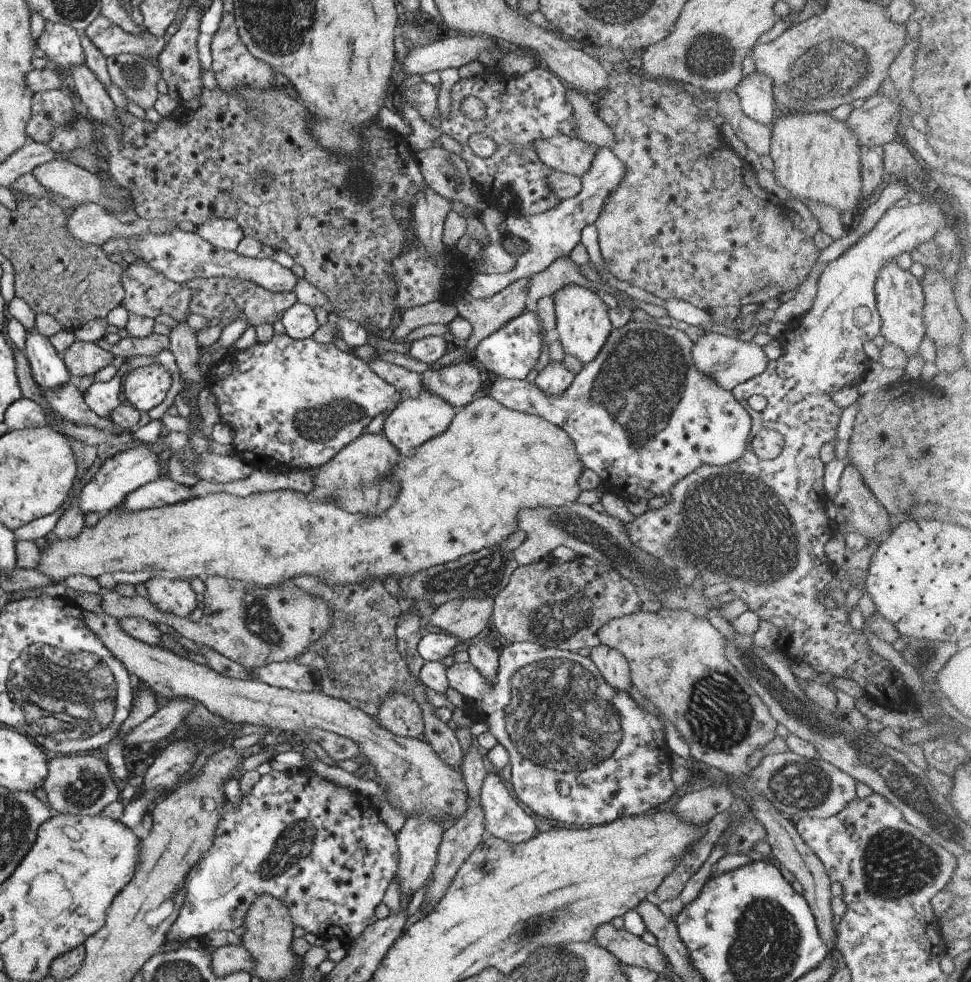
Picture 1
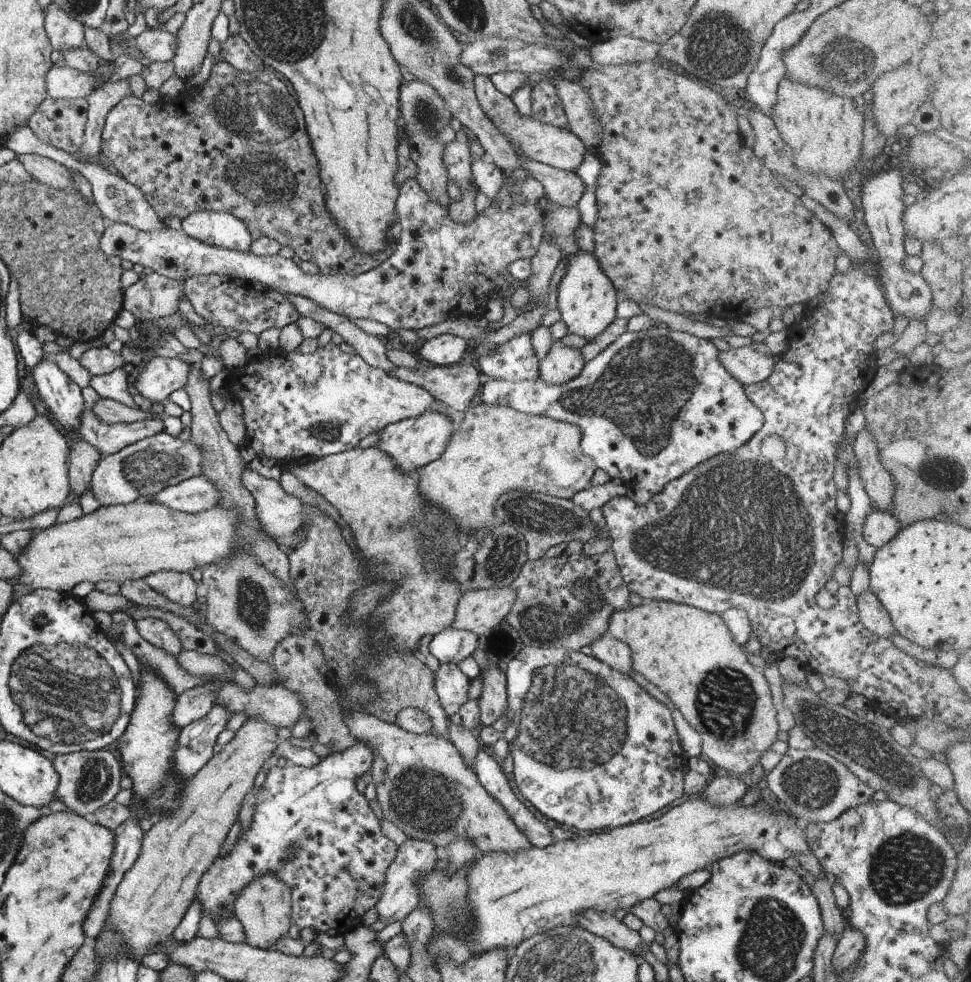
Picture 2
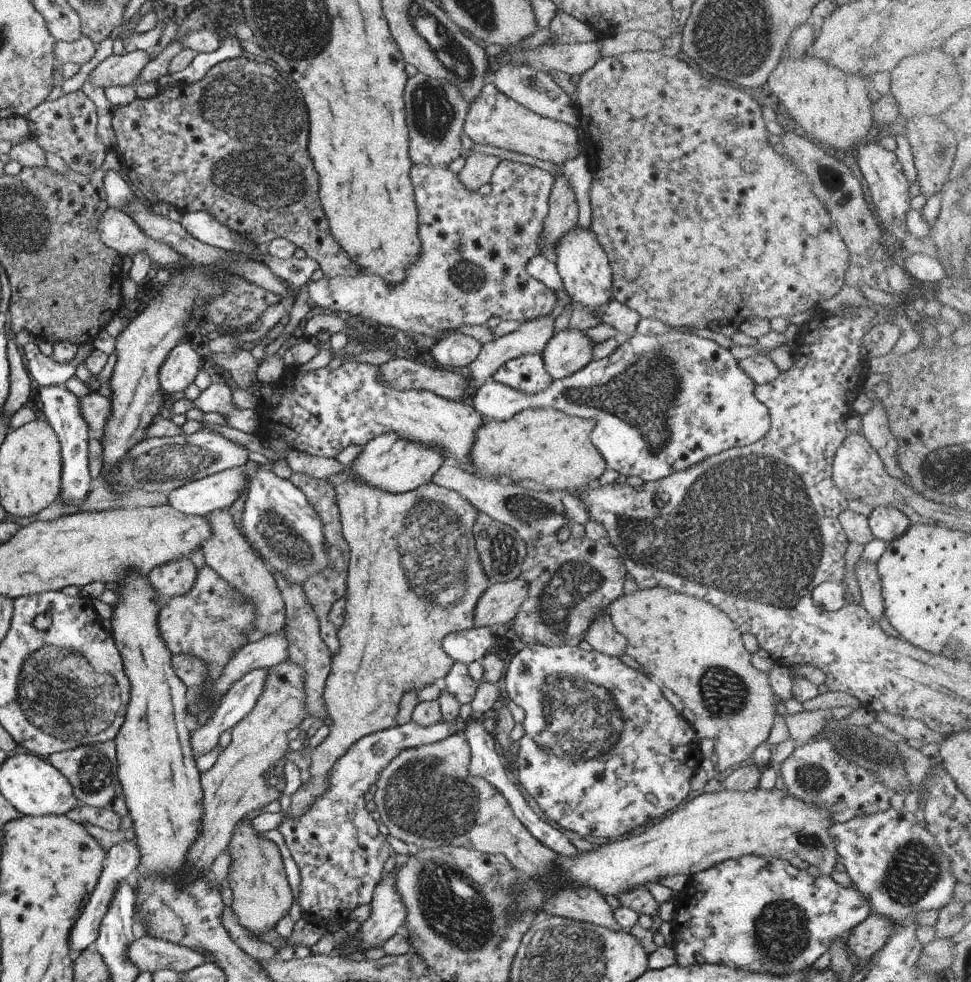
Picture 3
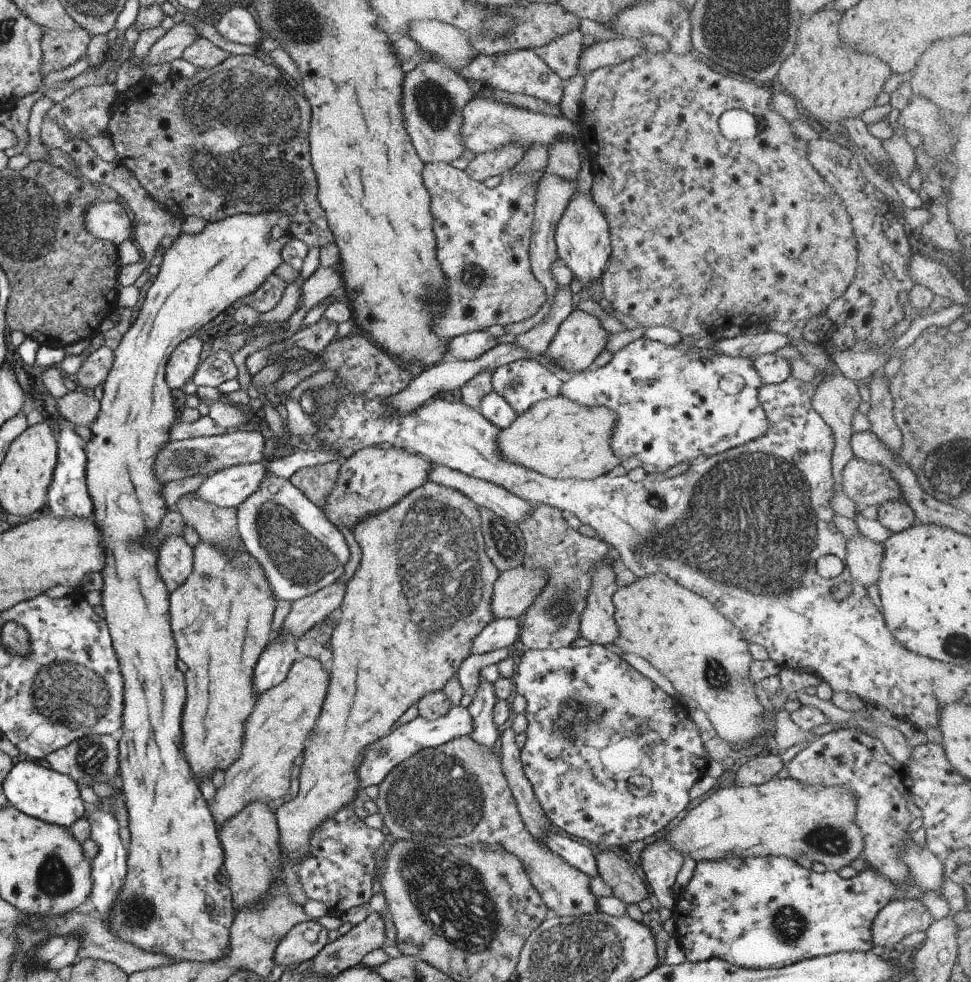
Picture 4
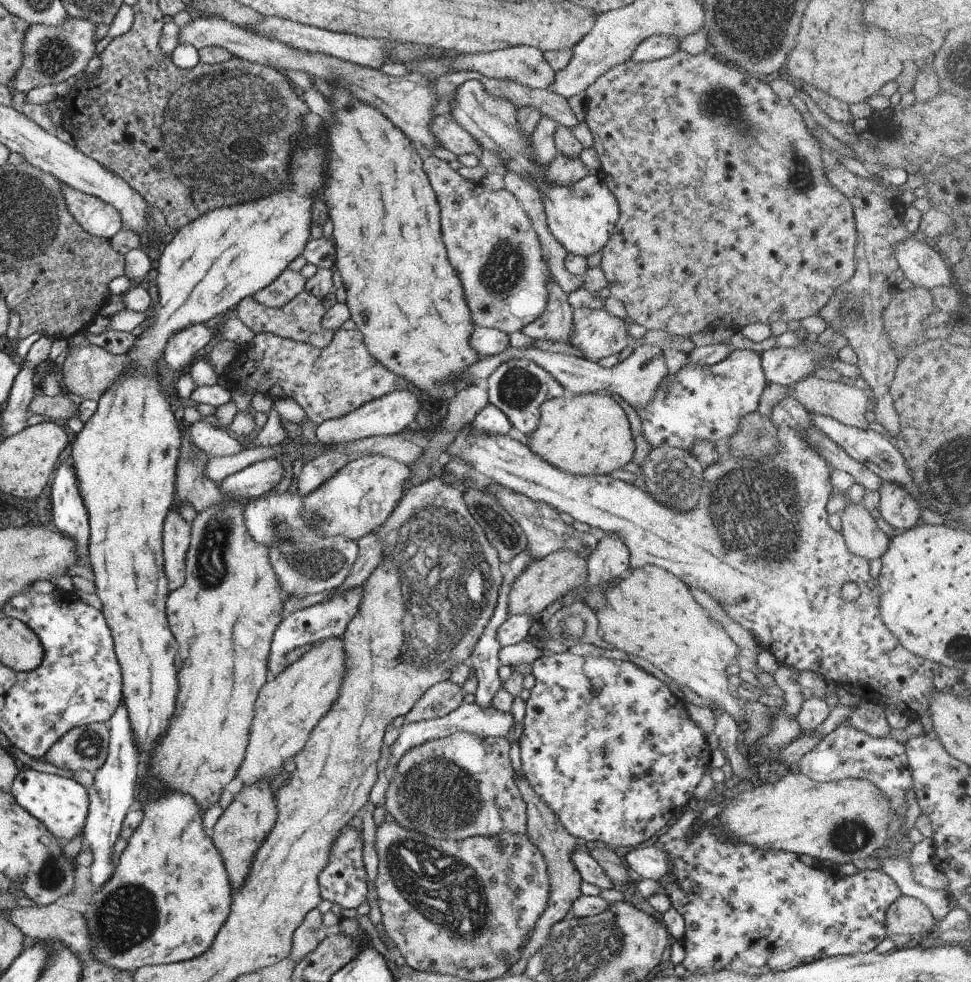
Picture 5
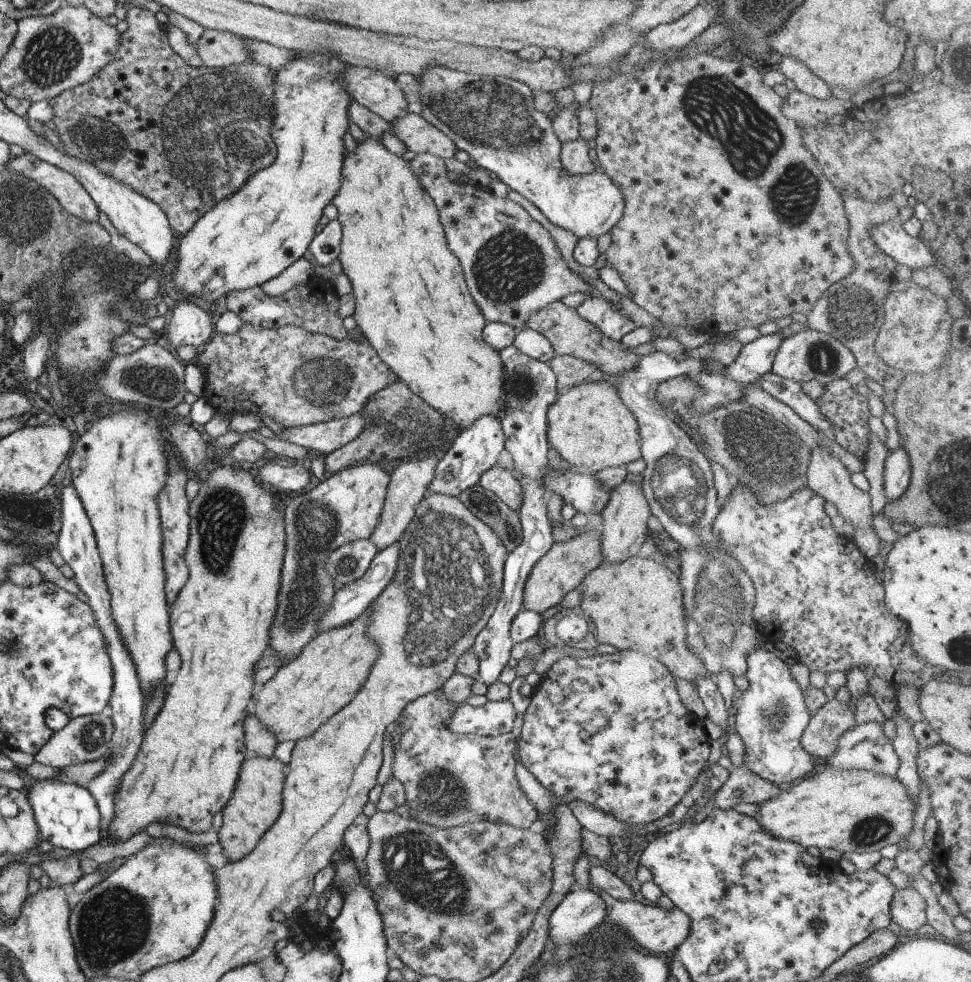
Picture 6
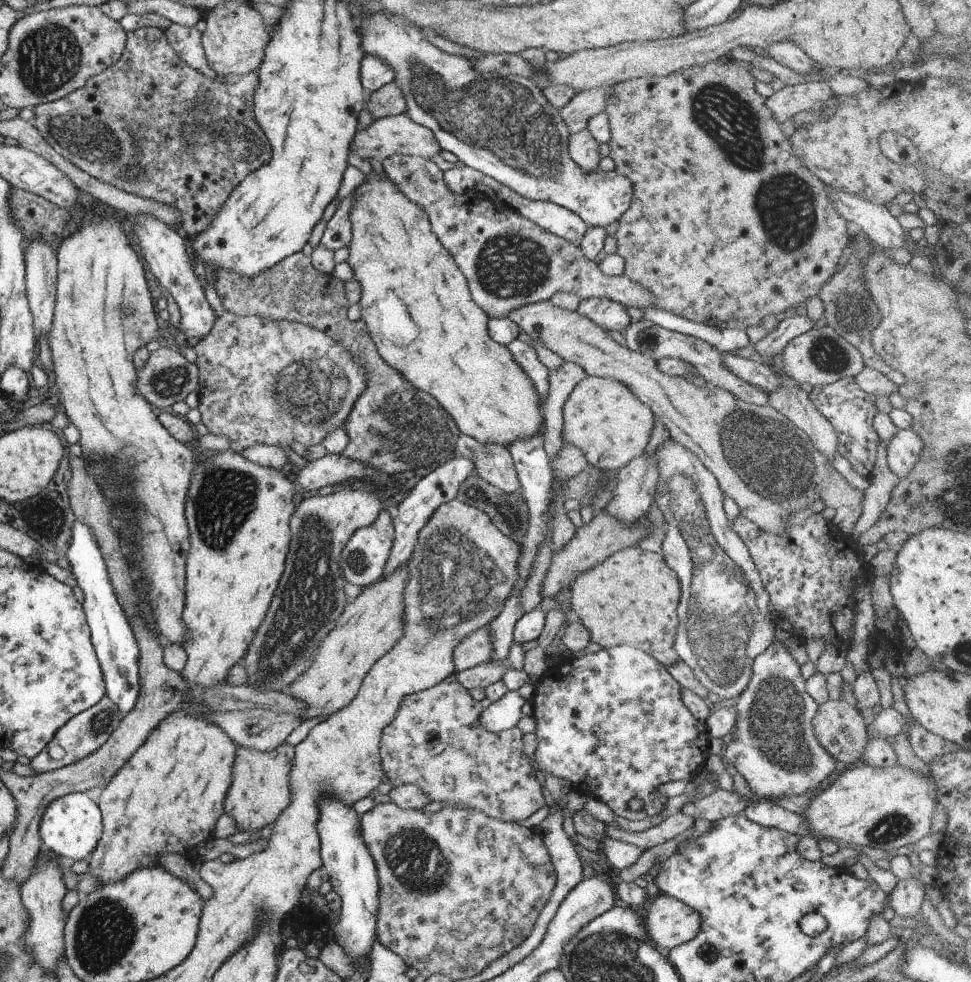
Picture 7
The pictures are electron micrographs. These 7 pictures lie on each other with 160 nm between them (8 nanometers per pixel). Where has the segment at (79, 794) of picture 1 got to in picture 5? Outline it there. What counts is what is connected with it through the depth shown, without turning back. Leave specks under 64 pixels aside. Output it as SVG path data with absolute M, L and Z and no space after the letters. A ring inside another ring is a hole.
M103 722L71 728L43 756L43 760L63 770L95 773L108 752L108 728Z

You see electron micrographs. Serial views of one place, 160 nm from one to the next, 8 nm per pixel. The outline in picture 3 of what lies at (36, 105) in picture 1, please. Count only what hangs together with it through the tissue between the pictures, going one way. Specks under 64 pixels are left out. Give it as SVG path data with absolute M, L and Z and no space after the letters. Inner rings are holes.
M80 89L56 100L39 103L26 114L25 120L31 140L44 152L59 156L71 171L88 175L101 168L107 148L95 133L95 105Z

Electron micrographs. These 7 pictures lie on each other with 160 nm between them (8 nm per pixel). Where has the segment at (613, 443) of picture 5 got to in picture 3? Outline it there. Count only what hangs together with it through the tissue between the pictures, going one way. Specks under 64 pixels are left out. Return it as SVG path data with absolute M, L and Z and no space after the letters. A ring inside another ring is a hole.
M549 406L523 409L506 421L485 418L479 430L475 431L474 445L470 450L473 473L478 477L501 481L503 484L519 482L558 495L574 492L585 485L593 485L605 468L603 457L590 441L590 432L595 423L595 419L571 416Z

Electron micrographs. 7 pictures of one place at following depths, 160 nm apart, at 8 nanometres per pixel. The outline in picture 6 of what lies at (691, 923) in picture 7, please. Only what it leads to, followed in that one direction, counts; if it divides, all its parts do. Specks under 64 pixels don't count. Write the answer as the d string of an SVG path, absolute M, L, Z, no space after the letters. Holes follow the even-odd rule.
M598 890L599 897L605 903L605 914L611 924L623 930L635 944L646 948L649 954L661 956L675 950L687 938L690 929L689 917L677 907L663 909L658 905L650 906L637 901L620 901L611 898L607 892Z

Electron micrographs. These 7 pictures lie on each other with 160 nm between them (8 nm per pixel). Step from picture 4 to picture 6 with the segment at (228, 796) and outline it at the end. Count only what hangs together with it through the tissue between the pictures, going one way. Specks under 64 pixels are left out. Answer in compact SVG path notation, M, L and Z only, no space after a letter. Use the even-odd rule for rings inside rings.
M370 603L354 621L315 634L294 659L281 665L271 678L254 689L250 710L277 737L276 742L303 740L357 694L378 657L378 646L366 635L371 613Z

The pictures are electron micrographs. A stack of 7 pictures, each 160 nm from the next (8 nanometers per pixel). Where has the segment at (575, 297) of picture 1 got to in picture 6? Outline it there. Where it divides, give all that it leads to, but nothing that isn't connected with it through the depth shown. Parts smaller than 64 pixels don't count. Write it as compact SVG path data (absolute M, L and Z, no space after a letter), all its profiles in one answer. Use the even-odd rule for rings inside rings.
M429 65L414 78L418 81L420 114L431 126L446 134L457 150L463 150L479 170L491 172L495 178L509 186L535 208L554 226L571 232L577 241L595 238L611 231L621 219L623 198L605 174L596 172L585 175L569 175L561 168L558 152L559 140L551 130L545 113L533 108L533 92L526 84L504 77L488 78L485 75L464 73L441 65Z

